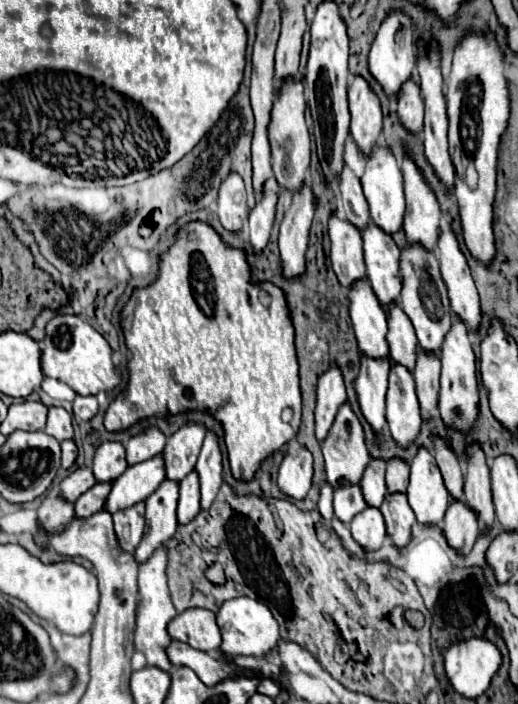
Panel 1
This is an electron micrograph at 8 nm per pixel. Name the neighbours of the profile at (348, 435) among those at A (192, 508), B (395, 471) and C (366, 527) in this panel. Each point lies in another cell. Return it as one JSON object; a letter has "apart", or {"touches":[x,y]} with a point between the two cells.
{"A":"apart","B":"apart","C":"apart"}

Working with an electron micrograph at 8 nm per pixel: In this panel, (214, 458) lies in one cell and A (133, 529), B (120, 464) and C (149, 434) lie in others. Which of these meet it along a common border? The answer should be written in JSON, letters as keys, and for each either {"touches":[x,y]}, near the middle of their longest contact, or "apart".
{"A":"apart","B":"apart","C":"apart"}

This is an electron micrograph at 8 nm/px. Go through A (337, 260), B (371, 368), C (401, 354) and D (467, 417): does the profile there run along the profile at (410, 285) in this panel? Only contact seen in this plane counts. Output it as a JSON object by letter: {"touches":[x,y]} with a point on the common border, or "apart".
{"A":"apart","B":"apart","C":{"touches":[409,321]},"D":{"touches":[445,334]}}

